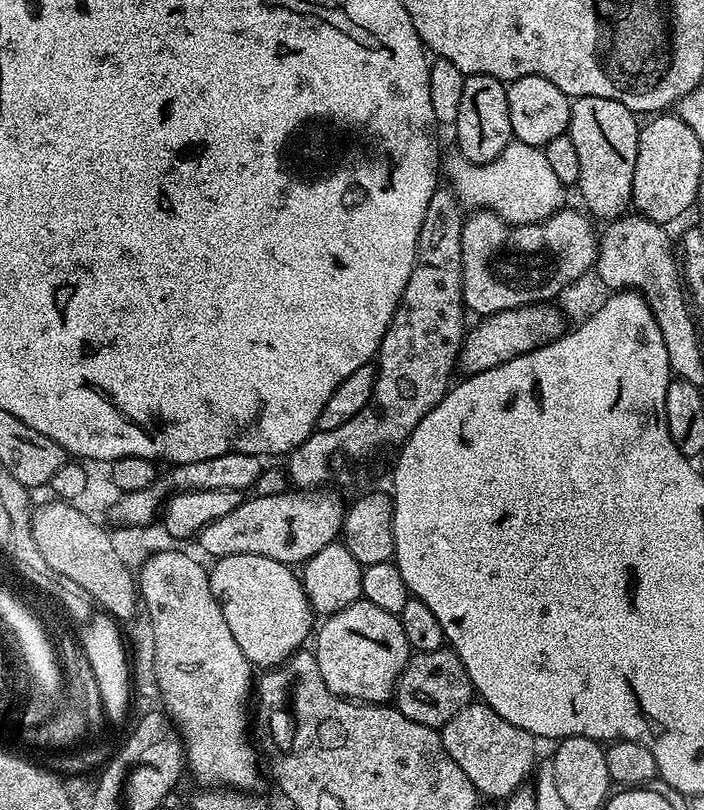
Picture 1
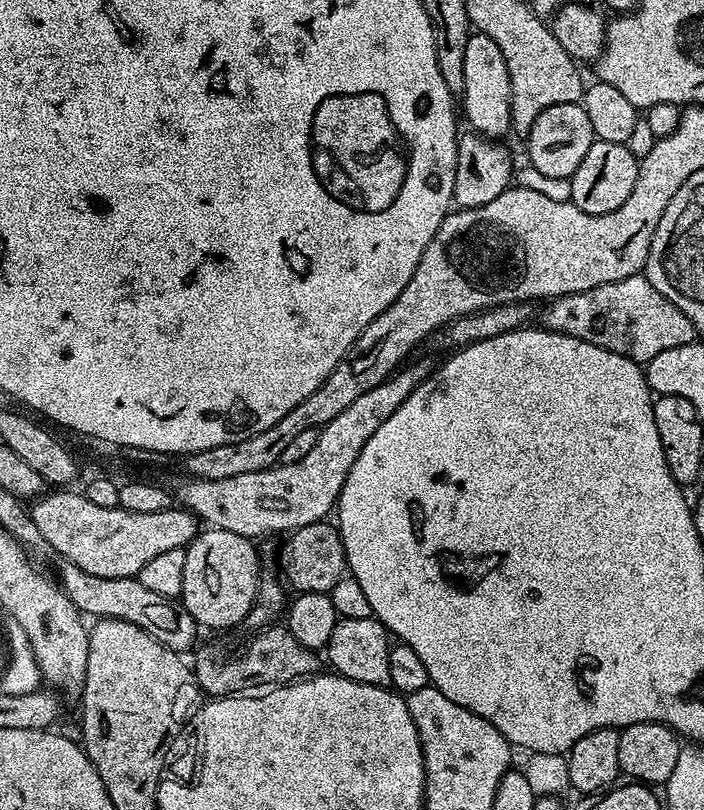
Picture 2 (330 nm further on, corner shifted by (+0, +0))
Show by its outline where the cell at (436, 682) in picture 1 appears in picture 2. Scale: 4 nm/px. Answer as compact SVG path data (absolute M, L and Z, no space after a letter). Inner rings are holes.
M269 626L257 631L253 636L256 637L237 656L232 656L229 660L223 660L212 648L197 647L195 649L197 652L194 671L201 693L212 698L244 694L261 686L290 684L315 676L321 671L320 660L316 657L319 655L313 649L302 646L302 642L298 642L298 638L294 638L294 634L290 634L287 627ZM259 684L264 685L259 686Z

